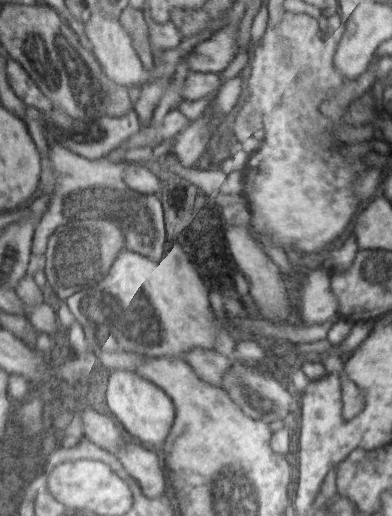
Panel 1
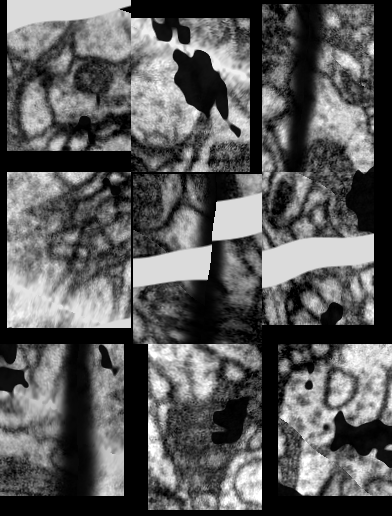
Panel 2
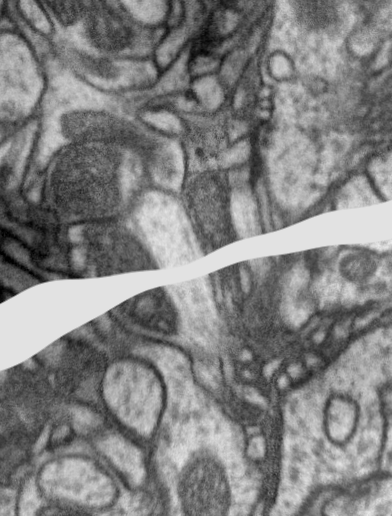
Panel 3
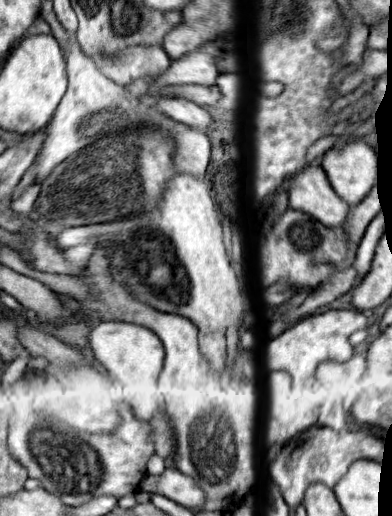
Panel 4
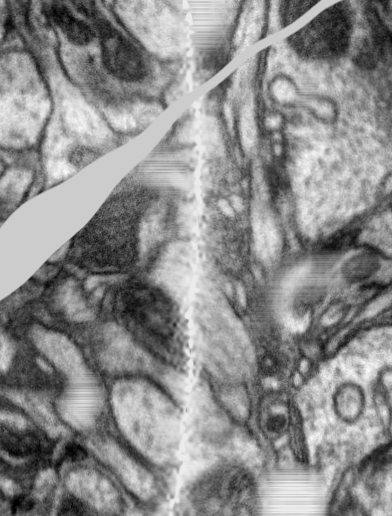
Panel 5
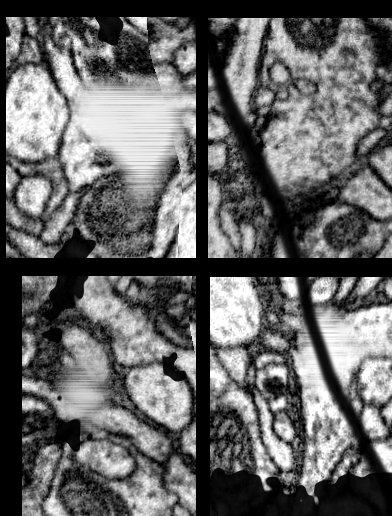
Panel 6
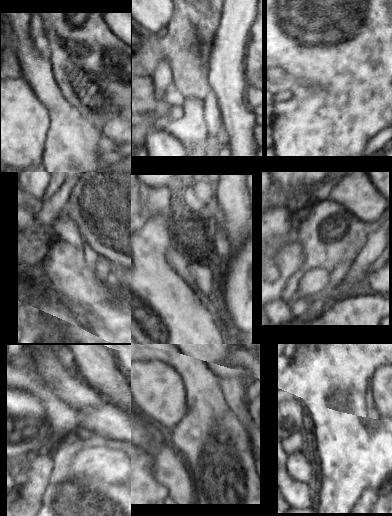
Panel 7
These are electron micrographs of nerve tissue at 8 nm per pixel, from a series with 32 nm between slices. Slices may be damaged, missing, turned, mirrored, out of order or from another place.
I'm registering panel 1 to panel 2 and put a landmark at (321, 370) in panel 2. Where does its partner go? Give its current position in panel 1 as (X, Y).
(333, 383)

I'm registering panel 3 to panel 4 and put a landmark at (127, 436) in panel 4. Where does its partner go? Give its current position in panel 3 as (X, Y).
(123, 506)

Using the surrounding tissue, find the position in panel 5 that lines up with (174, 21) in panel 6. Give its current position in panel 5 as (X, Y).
(167, 62)

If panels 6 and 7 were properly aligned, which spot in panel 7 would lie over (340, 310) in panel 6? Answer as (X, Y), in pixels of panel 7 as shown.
(330, 301)

